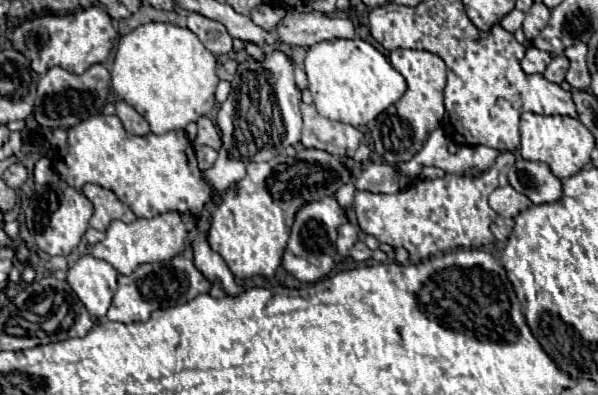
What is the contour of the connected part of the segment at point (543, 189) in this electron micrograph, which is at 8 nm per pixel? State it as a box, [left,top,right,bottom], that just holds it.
[508,157,562,203]

